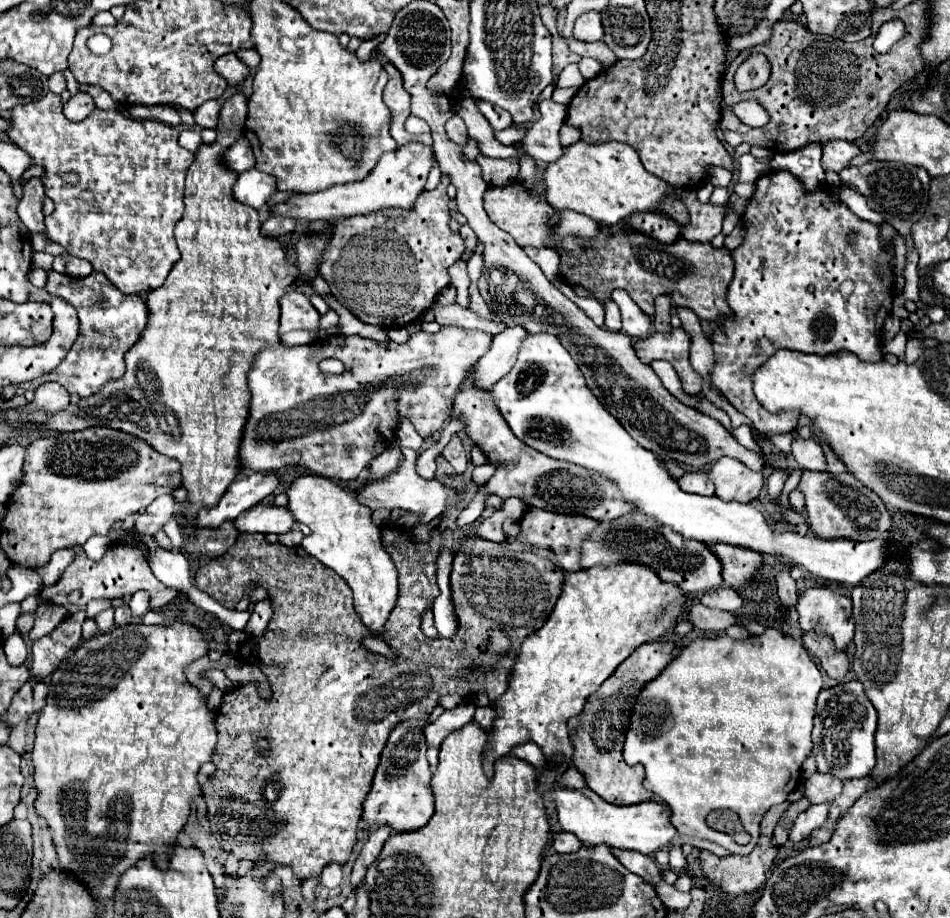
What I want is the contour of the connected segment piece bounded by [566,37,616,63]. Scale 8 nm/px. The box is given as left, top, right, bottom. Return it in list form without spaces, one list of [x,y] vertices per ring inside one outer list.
[[[570,37],[570,39],[566,39],[566,43],[568,43],[568,49],[574,51],[574,53],[578,53],[580,57],[594,57],[600,63],[612,63],[612,61],[616,61],[616,55],[602,41],[586,43],[586,41]]]

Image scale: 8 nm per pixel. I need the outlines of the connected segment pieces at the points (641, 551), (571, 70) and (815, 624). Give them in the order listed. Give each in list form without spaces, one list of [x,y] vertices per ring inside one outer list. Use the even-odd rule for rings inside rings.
[[[622,515],[612,521],[602,521],[592,535],[586,537],[582,543],[582,561],[580,565],[584,569],[592,565],[612,565],[618,559],[628,561],[640,561],[644,565],[650,565],[660,579],[672,581],[680,585],[680,589],[688,593],[704,593],[722,587],[722,561],[710,551],[706,543],[684,539],[682,535],[676,535],[670,527],[660,527],[654,519],[648,519],[644,515]]]
[[[570,63],[564,67],[564,71],[560,73],[560,79],[558,79],[558,87],[580,87],[584,83],[584,77],[578,69],[578,63]]]
[[[808,589],[800,595],[798,607],[802,631],[818,631],[832,635],[836,651],[846,651],[854,637],[852,599],[832,589]]]

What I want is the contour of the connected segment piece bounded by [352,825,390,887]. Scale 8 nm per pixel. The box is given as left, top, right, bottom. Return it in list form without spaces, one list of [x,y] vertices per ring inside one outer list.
[[[388,825],[384,827],[378,827],[370,833],[368,841],[364,843],[358,859],[354,861],[354,867],[352,867],[352,887],[358,887],[360,883],[364,883],[364,875],[366,875],[366,869],[370,867],[370,863],[380,855],[386,839],[390,837],[390,829]]]

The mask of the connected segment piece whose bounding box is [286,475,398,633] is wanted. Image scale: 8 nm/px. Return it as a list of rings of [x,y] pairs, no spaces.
[[[296,475],[286,487],[286,495],[294,519],[306,523],[312,531],[302,539],[302,547],[350,585],[354,607],[364,625],[374,633],[380,633],[396,605],[398,581],[396,567],[382,547],[380,527],[372,521],[372,509],[358,501],[354,489],[340,487],[336,481],[322,475]]]

